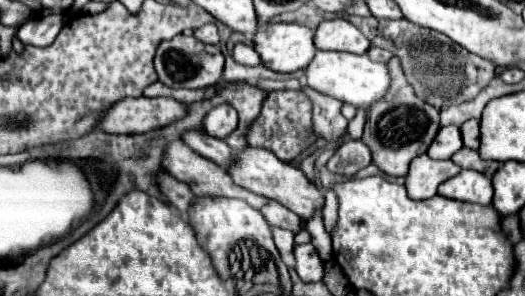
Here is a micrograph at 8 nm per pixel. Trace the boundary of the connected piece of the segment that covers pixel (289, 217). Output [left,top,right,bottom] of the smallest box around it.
[261,200,301,234]

